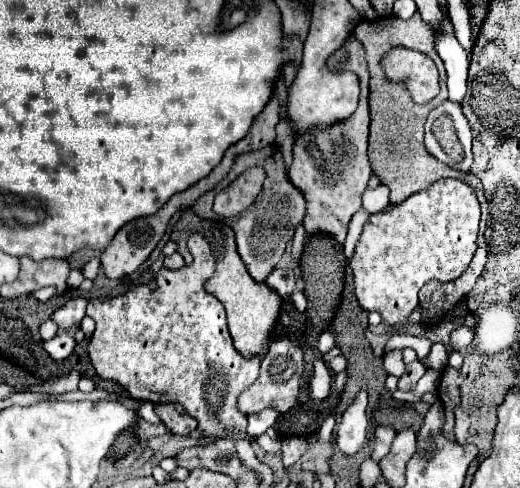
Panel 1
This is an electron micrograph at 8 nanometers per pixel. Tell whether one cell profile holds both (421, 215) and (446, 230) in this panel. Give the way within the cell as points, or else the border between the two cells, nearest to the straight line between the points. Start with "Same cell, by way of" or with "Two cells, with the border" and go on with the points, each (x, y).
Same cell, by way of (439, 230)

